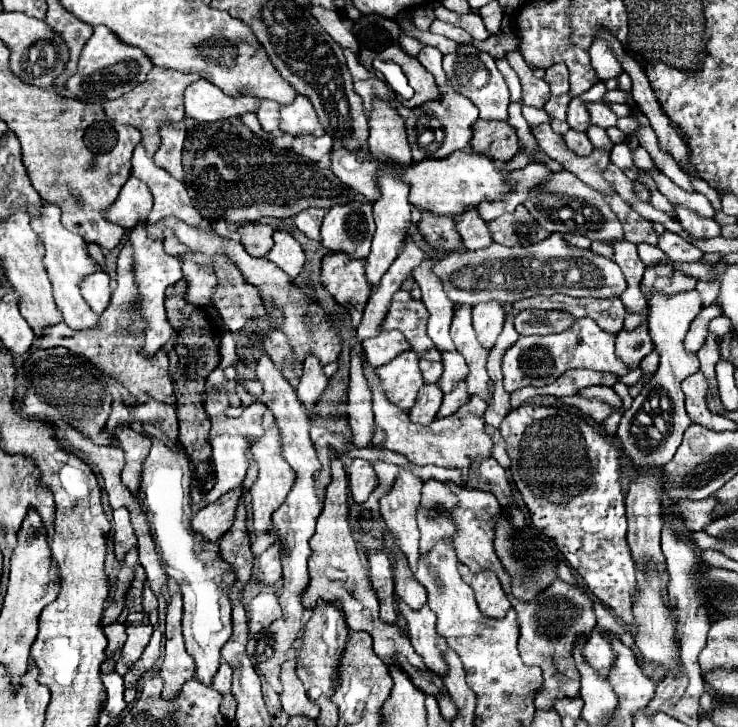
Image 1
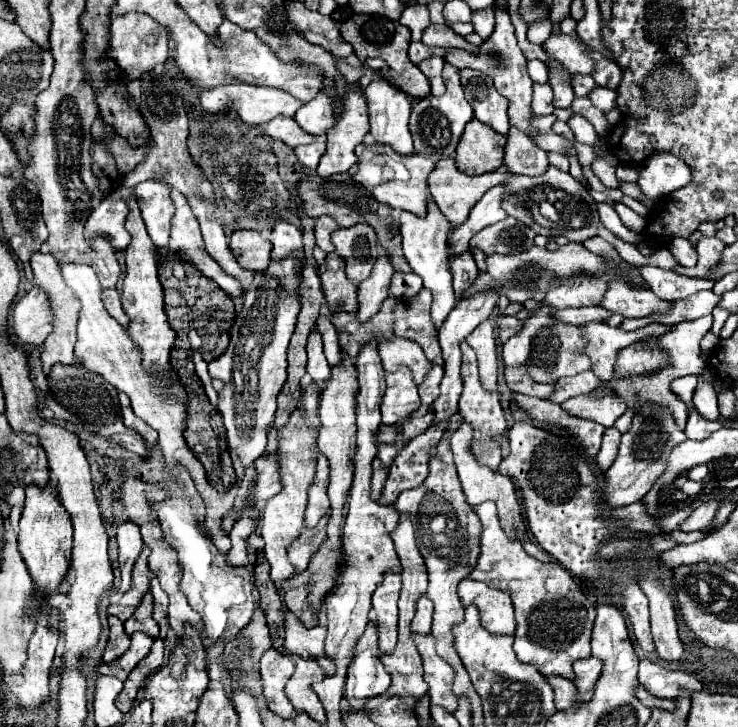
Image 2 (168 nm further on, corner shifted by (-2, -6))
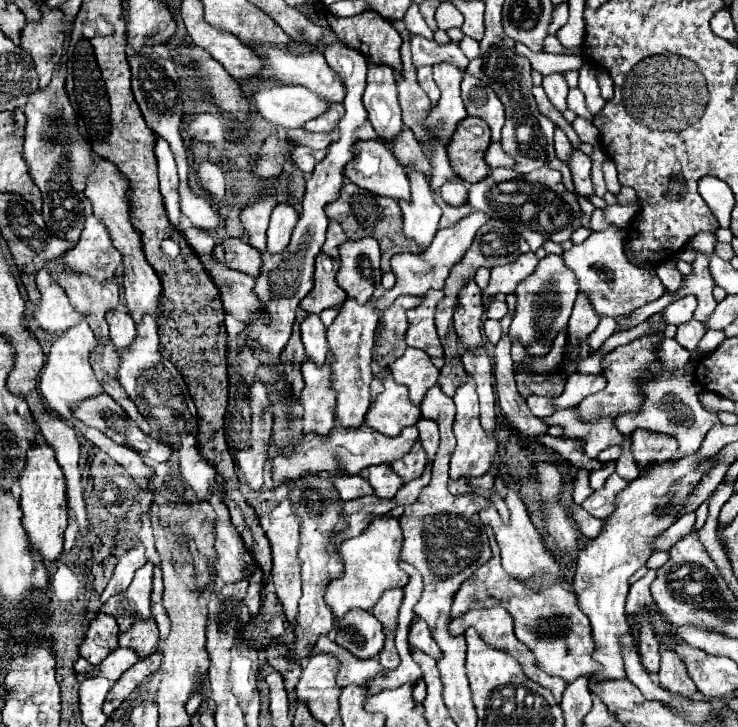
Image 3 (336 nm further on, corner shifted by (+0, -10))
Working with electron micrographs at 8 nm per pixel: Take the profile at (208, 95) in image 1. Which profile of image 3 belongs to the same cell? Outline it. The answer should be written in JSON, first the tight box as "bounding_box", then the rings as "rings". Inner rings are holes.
{"bounding_box":[253,86,331,128],"rings":[[[269,86],[253,96],[261,116],[279,128],[299,128],[329,110],[331,102],[303,86]]]}

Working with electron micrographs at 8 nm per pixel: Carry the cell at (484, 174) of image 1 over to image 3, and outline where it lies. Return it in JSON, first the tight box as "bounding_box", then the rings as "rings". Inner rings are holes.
{"bounding_box":[343,140,409,200],"rings":[[[369,140],[369,142],[357,142],[353,148],[353,160],[345,166],[343,172],[345,178],[349,178],[359,188],[365,188],[379,196],[389,196],[395,200],[409,200],[409,180],[405,176],[405,168],[399,164],[399,160],[393,156],[393,152],[381,142],[381,140]]]}

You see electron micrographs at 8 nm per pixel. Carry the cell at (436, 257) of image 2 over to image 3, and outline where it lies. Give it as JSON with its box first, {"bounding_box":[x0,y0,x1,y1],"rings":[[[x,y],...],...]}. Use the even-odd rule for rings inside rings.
{"bounding_box":[399,166,441,250],"rings":[[[407,166],[407,178],[411,182],[411,200],[401,200],[399,206],[403,210],[403,230],[409,240],[415,240],[421,250],[425,250],[437,232],[437,224],[441,218],[441,208],[435,204],[427,178],[423,172]]]}

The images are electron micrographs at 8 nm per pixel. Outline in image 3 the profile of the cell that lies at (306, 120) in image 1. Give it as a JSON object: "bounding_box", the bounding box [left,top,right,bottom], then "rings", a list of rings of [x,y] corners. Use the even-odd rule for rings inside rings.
{"bounding_box":[303,104,343,132],"rings":[[[331,104],[329,112],[305,122],[303,128],[309,132],[329,132],[329,130],[337,128],[341,116],[343,116],[343,104]]]}

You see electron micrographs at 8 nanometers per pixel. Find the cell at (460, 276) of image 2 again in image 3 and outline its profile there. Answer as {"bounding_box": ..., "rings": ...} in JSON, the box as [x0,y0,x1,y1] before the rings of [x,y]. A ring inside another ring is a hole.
{"bounding_box":[454,282,483,350],"rings":[[[469,282],[463,286],[459,294],[459,306],[454,311],[454,328],[463,342],[463,348],[473,350],[479,348],[483,342],[481,336],[481,318],[483,318],[483,302],[481,302],[481,290],[475,282]]]}

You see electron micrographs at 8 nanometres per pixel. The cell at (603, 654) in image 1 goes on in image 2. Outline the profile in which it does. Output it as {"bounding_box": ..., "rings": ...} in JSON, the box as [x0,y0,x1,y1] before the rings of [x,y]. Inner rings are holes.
{"bounding_box":[573,656,603,702],"rings":[[[595,656],[587,658],[587,660],[579,660],[573,664],[573,670],[575,670],[575,686],[577,686],[577,692],[579,692],[579,700],[581,702],[587,702],[591,700],[591,694],[593,694],[593,688],[601,676],[601,670],[603,670],[603,662]]]}

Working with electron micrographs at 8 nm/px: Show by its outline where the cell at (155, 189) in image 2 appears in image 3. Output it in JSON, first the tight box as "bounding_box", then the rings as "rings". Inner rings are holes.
{"bounding_box":[155,136,179,224],"rings":[[[157,136],[157,144],[155,144],[155,156],[157,156],[157,164],[159,164],[159,184],[161,184],[161,194],[165,200],[165,210],[167,216],[171,220],[171,224],[179,224],[179,176],[177,176],[177,164],[173,158],[173,152],[169,148],[169,144],[165,144],[165,140],[161,136]]]}

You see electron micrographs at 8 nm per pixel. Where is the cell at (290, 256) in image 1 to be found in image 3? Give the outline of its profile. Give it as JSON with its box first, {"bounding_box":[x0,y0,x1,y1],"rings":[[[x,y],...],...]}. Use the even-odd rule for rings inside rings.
{"bounding_box":[267,202,299,254],"rings":[[[281,202],[273,208],[269,230],[267,230],[267,252],[277,254],[289,244],[297,218],[299,218],[299,214],[295,212],[291,202]]]}

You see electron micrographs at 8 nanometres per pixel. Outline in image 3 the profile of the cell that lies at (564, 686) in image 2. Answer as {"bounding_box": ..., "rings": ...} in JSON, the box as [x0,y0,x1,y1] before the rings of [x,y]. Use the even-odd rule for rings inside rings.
{"bounding_box":[449,606,565,702],"rings":[[[493,606],[493,608],[471,610],[471,612],[467,612],[465,616],[459,616],[459,618],[455,618],[455,620],[449,622],[449,634],[451,634],[451,636],[463,634],[467,628],[475,628],[477,634],[485,640],[485,644],[489,644],[489,646],[493,646],[493,648],[497,648],[497,650],[501,650],[501,652],[511,654],[511,656],[521,664],[521,668],[523,668],[523,672],[525,672],[527,678],[535,680],[535,682],[541,684],[543,688],[551,688],[551,692],[553,692],[553,696],[557,698],[557,702],[561,700],[561,694],[563,694],[563,690],[565,690],[565,680],[563,680],[563,678],[557,678],[557,676],[549,676],[549,674],[545,674],[541,668],[537,668],[537,662],[535,662],[533,652],[531,652],[529,648],[525,648],[525,644],[521,644],[521,642],[515,638],[515,634],[513,634],[513,620],[511,620],[509,612],[505,612],[505,608]]]}

